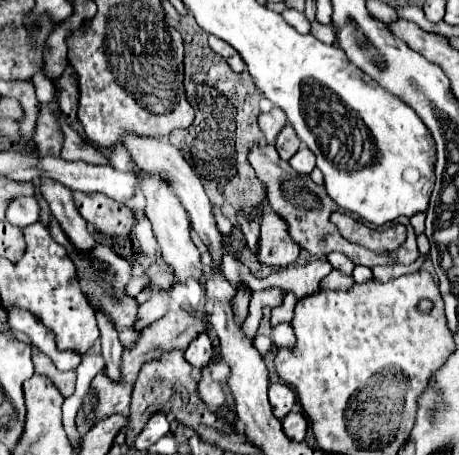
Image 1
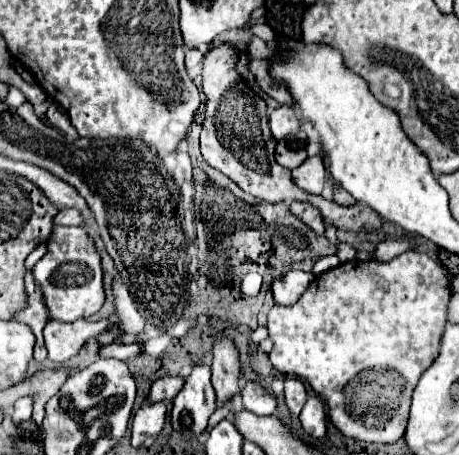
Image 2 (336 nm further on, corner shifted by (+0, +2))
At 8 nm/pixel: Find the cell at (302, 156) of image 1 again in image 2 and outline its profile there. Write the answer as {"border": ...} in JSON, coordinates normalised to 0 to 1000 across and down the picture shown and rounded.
{"border":[[[695,341],[664,349],[660,363],[651,363],[647,371],[638,371],[638,398],[660,420],[695,429],[704,420],[704,407],[708,407],[704,349]]]}

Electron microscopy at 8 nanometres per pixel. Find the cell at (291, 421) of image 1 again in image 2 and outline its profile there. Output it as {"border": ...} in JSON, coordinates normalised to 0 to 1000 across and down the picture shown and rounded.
{"border":[[[673,873],[656,912],[656,934],[669,956],[699,965],[712,952],[712,912],[708,912],[708,890],[695,873]]]}

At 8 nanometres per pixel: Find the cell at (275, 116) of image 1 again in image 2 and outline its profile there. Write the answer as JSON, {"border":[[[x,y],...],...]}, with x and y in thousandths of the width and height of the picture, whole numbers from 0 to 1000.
{"border":[[[630,231],[603,235],[603,240],[586,253],[586,275],[590,275],[595,301],[599,301],[603,310],[617,305],[621,297],[634,297],[634,292],[647,292],[647,288],[651,288],[651,266],[647,266],[647,257],[643,257],[638,235],[630,235]]]}

